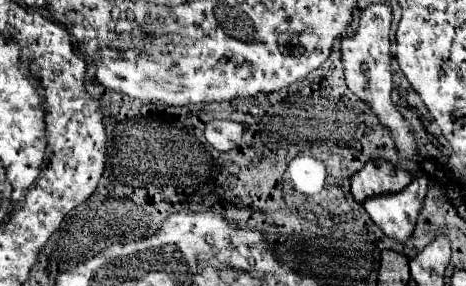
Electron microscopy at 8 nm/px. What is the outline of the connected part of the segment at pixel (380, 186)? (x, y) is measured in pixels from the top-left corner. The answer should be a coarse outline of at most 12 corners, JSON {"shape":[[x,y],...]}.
{"shape":[[371,160],[353,176],[359,204],[401,192],[413,176],[387,160]]}

